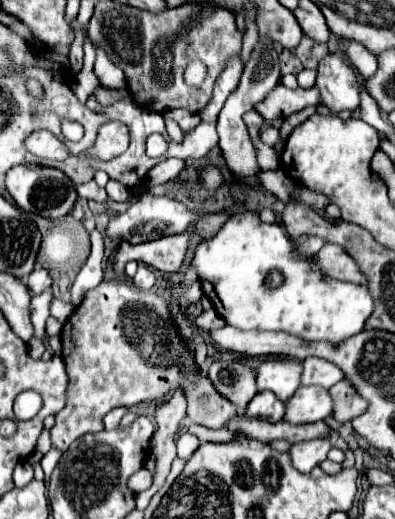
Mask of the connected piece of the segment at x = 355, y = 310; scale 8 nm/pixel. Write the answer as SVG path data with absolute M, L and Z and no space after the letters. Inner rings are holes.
M242 211L232 215L212 239L206 239L196 247L192 265L200 275L204 295L209 297L218 315L226 321L226 325L232 325L236 329L286 331L308 341L322 339L330 343L338 343L362 331L366 319L374 311L374 299L368 287L358 283L346 283L340 279L330 279L330 275L326 275L316 265L314 255L294 255L296 249L296 243L290 239L282 225L260 223L256 213ZM270 269L278 269L284 273L284 285L280 285L278 289L264 287L264 277Z

